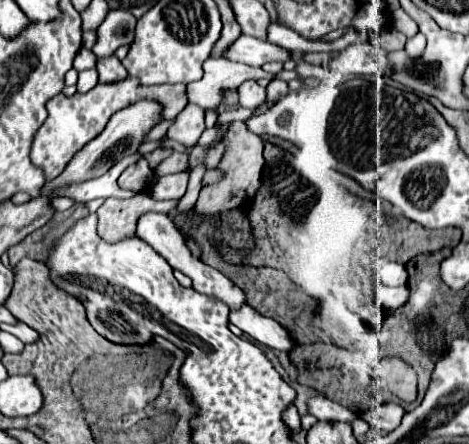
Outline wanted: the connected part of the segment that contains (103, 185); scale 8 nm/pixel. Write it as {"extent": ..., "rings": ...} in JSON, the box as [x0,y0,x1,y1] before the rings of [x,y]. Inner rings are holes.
{"extent":[64,155,142,203],"rings":[[[132,155],[126,157],[122,161],[118,161],[108,173],[104,173],[102,177],[96,177],[94,181],[86,181],[80,185],[70,185],[64,188],[64,197],[76,199],[78,203],[86,203],[92,199],[108,199],[108,197],[130,197],[132,191],[124,191],[118,187],[118,177],[122,175],[122,171],[134,163],[138,163],[138,159],[142,159],[142,155]]]}

